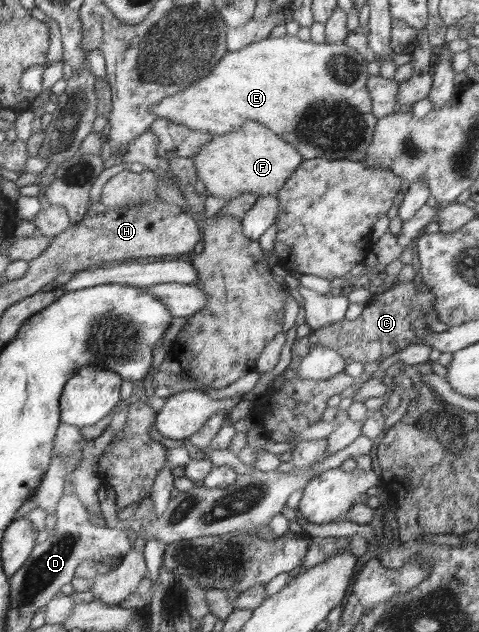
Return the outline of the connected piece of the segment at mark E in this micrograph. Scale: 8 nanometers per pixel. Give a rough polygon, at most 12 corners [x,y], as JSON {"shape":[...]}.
{"shape":[[272,36],[156,103],[218,135],[263,124],[352,160],[379,118],[366,56]]}

